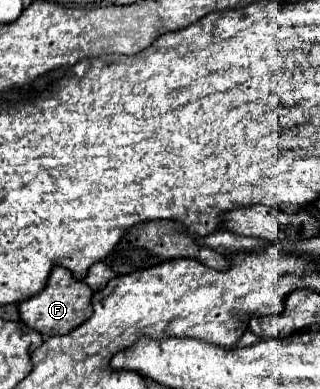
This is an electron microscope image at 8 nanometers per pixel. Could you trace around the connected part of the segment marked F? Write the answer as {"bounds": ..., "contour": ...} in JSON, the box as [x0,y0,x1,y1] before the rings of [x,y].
{"bounds":[18,267,92,337],"contour":[[[56,267],[50,275],[48,285],[44,287],[44,291],[40,291],[38,295],[22,301],[18,305],[20,309],[20,319],[34,331],[52,337],[52,335],[66,335],[72,329],[76,329],[78,325],[82,325],[90,315],[92,315],[92,289],[84,283],[84,281],[76,281],[72,277],[72,273],[64,267]]]}

